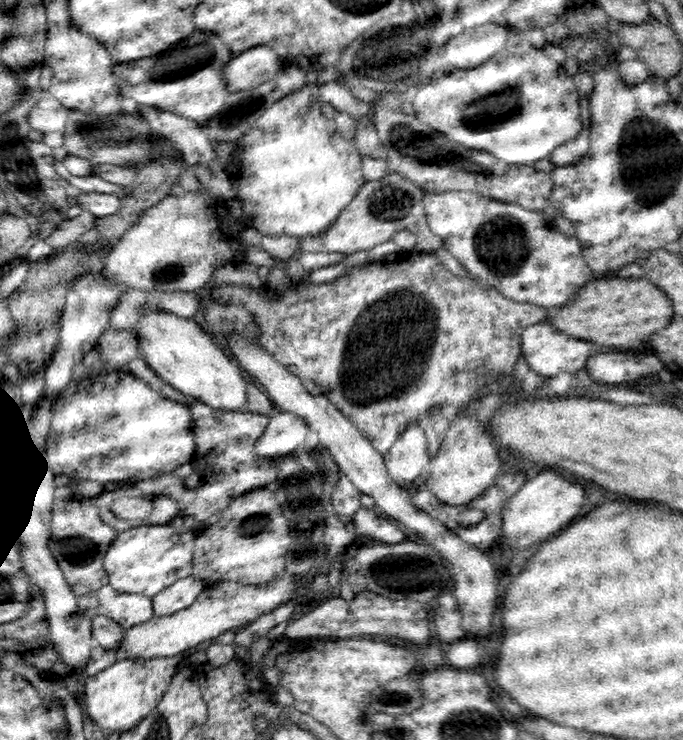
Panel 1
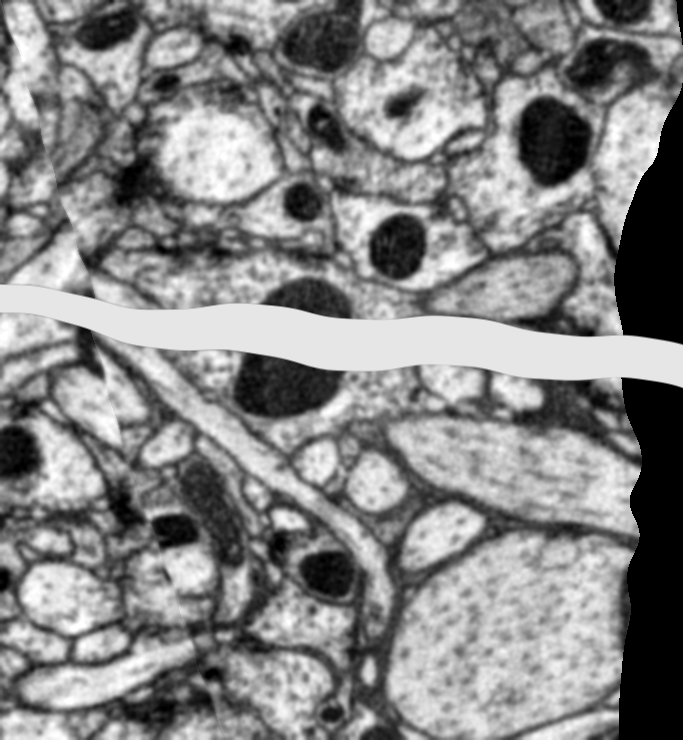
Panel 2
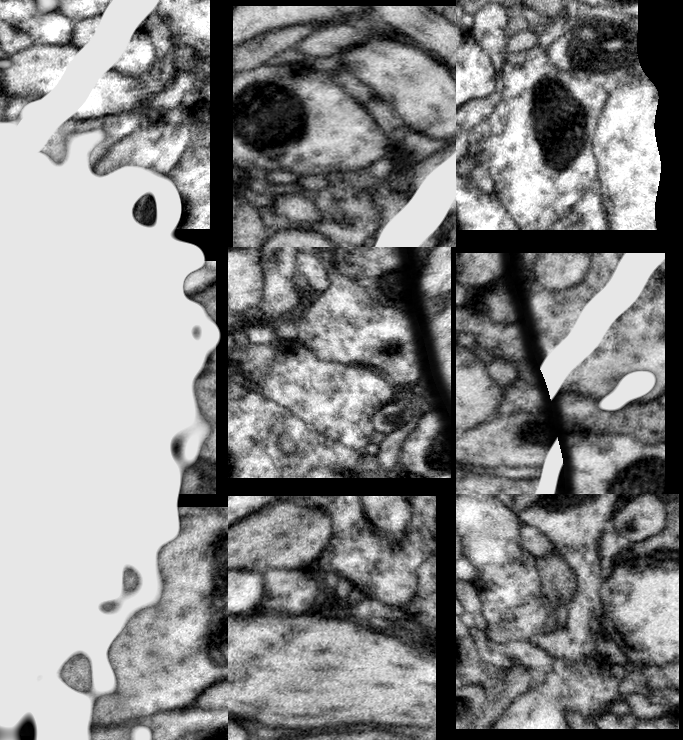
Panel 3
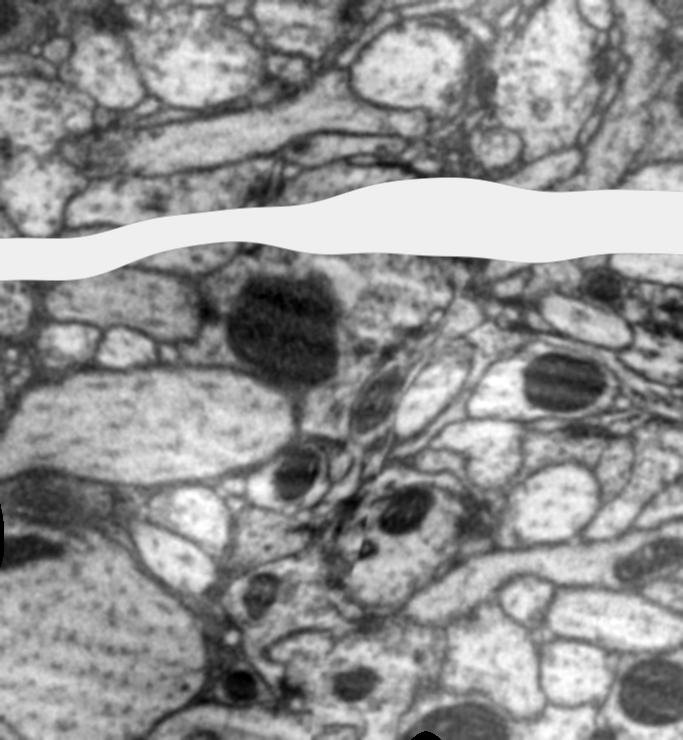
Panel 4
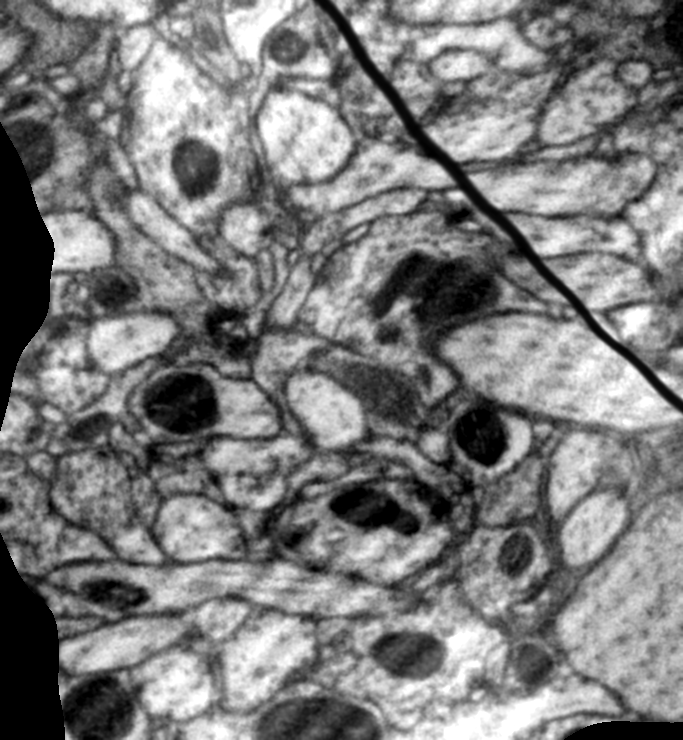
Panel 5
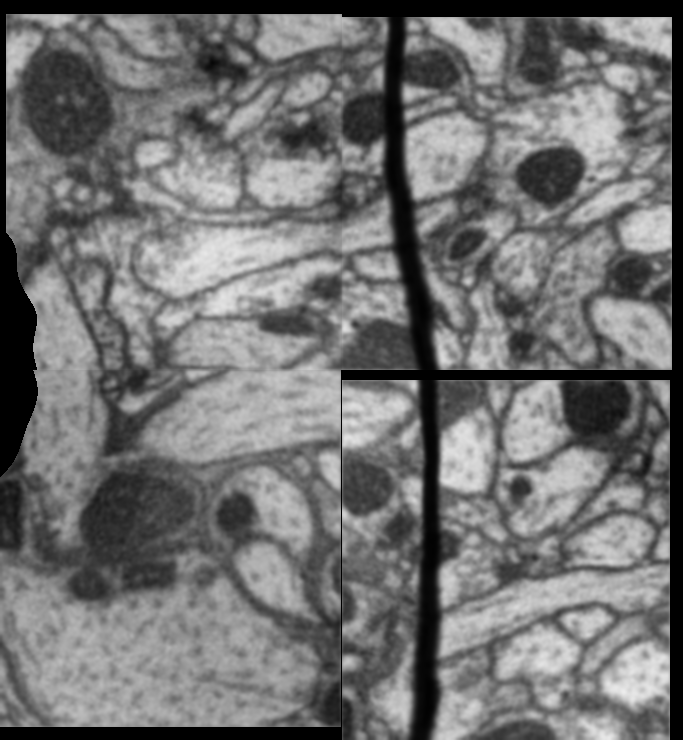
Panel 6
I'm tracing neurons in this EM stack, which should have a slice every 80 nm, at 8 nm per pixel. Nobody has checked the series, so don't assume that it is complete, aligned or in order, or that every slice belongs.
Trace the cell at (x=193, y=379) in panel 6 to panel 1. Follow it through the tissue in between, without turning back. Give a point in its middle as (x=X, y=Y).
(x=548, y=351)

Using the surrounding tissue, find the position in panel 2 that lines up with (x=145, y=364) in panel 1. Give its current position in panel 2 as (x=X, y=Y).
(x=50, y=406)

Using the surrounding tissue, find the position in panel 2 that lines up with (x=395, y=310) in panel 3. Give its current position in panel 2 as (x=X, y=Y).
(x=323, y=598)

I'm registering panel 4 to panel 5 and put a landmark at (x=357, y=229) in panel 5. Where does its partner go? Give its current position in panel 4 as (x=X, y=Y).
(x=371, y=158)

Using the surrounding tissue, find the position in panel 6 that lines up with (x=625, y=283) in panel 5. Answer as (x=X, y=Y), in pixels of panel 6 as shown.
(x=172, y=351)

